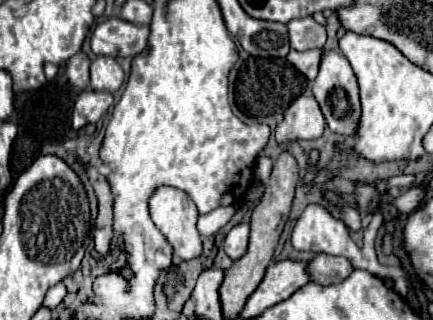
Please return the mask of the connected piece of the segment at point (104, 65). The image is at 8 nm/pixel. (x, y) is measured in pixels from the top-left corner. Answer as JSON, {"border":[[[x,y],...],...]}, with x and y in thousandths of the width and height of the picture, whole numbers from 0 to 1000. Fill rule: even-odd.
{"border":[[[222,175],[208,200],[208,275],[231,288],[268,288],[286,256],[282,206],[259,175]]]}

